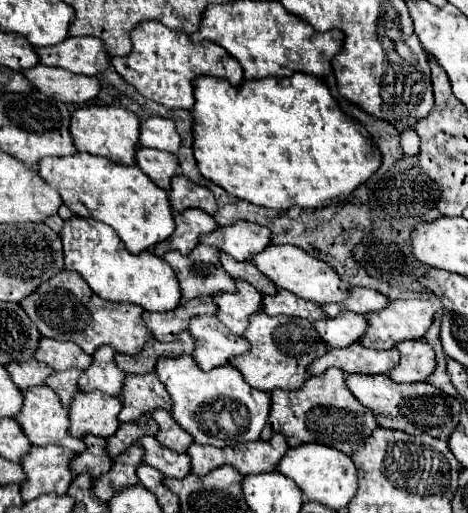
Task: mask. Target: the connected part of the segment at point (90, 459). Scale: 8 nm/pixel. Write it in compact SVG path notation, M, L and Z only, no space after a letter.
M83 436L83 442L87 444L87 450L77 454L70 462L70 469L74 474L88 473L95 478L103 472L111 470L111 456L105 452L105 440L99 436Z

